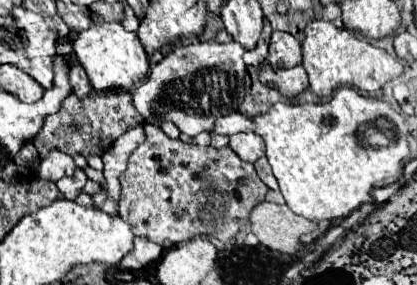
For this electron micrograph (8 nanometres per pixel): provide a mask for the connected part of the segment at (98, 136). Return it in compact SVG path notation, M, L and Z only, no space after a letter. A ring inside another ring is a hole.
M93 89L87 97L83 97L83 101L79 101L79 97L71 93L63 101L57 113L45 117L43 129L33 137L33 145L37 147L39 157L35 159L33 165L29 165L29 171L35 171L39 167L39 161L43 161L49 155L51 147L69 155L75 155L75 153L81 153L85 157L93 153L103 155L117 141L117 137L121 137L125 131L141 123L143 123L143 117L139 117L139 111L131 101L129 91L109 89L107 93L95 93Z

